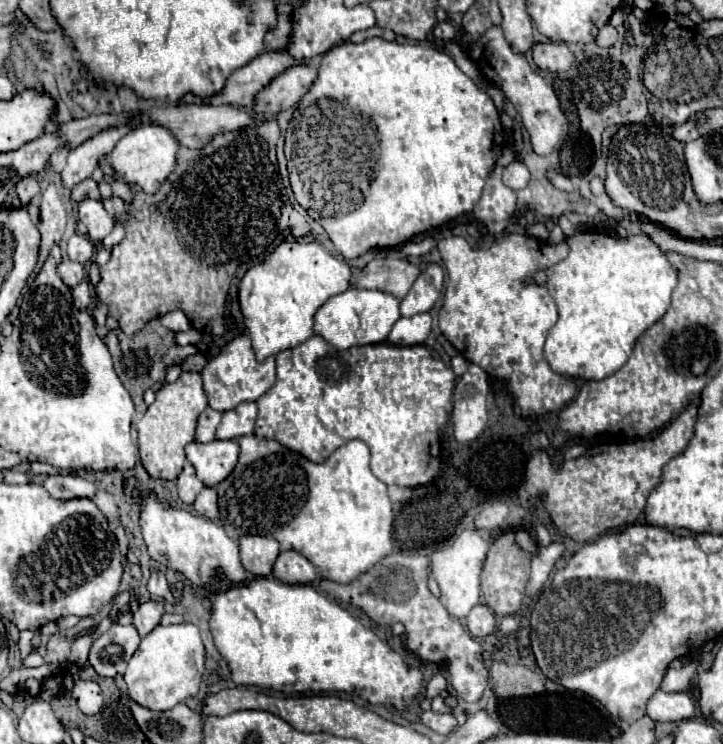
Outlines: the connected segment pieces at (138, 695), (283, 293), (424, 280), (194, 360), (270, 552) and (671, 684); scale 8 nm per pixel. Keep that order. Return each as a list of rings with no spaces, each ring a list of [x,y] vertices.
[[[194,624],[158,626],[146,638],[128,662],[124,682],[128,696],[148,710],[170,710],[190,696],[198,694],[198,686],[204,674],[206,650],[200,638],[200,630]]]
[[[292,240],[282,242],[262,264],[252,266],[240,284],[240,308],[244,314],[244,324],[252,340],[256,358],[264,362],[268,356],[278,354],[280,350],[292,348],[314,334],[314,314],[316,310],[336,292],[344,292],[350,286],[352,270],[344,260],[332,256],[320,242]]]
[[[428,264],[424,272],[418,276],[408,296],[400,302],[402,316],[416,316],[422,312],[430,312],[436,304],[444,288],[444,270],[438,264]]]
[[[198,352],[194,356],[188,356],[182,362],[182,370],[186,370],[186,372],[202,372],[202,368],[206,366],[206,362],[208,362],[208,358],[202,352]]]
[[[242,536],[240,560],[252,576],[270,578],[274,562],[280,554],[280,544],[268,536]]]
[[[690,660],[680,670],[668,670],[660,688],[664,692],[682,692],[682,690],[686,690],[688,684],[690,684],[690,680],[698,672],[698,666],[700,666],[698,660]]]

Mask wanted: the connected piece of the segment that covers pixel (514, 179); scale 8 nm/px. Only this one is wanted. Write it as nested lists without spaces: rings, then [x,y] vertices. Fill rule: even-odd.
[[[514,160],[512,164],[508,164],[508,166],[504,168],[502,180],[504,180],[504,184],[506,184],[508,188],[520,190],[520,188],[526,188],[526,186],[528,186],[530,174],[528,174],[528,168],[526,168],[520,160]]]

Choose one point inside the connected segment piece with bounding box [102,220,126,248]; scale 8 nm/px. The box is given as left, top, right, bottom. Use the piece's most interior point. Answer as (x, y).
(119, 232)

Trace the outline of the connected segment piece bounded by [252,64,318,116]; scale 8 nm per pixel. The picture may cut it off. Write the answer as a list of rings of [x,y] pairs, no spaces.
[[[296,64],[294,68],[286,68],[282,76],[276,76],[258,92],[258,100],[254,102],[256,116],[276,116],[278,112],[292,108],[300,102],[300,98],[314,84],[318,72],[310,64]]]

